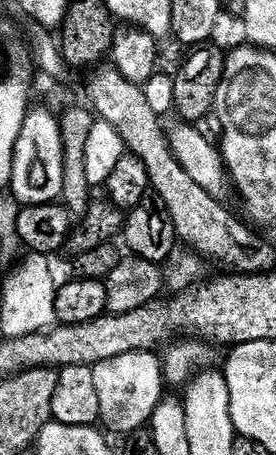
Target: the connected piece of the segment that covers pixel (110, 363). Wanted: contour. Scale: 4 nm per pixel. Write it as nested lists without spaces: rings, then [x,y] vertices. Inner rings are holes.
[[[150,350],[116,354],[116,358],[101,360],[93,365],[92,386],[97,393],[101,415],[111,416],[115,426],[123,428],[123,433],[129,434],[139,427],[137,416],[149,417],[153,408],[163,399],[162,366],[159,357],[154,354]]]

